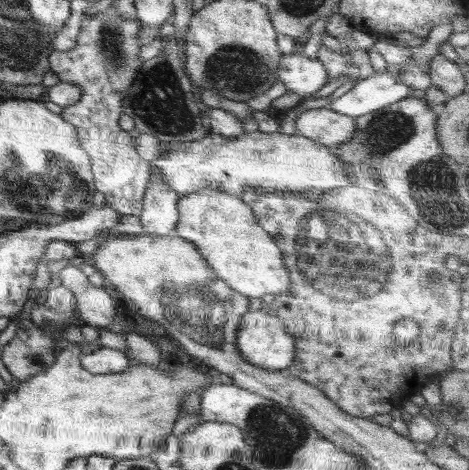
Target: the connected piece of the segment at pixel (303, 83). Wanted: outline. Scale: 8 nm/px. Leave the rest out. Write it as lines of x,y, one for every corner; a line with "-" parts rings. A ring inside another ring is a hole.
299,51
281,56
277,81
302,100
311,98
329,83
328,72
320,59
307,58

